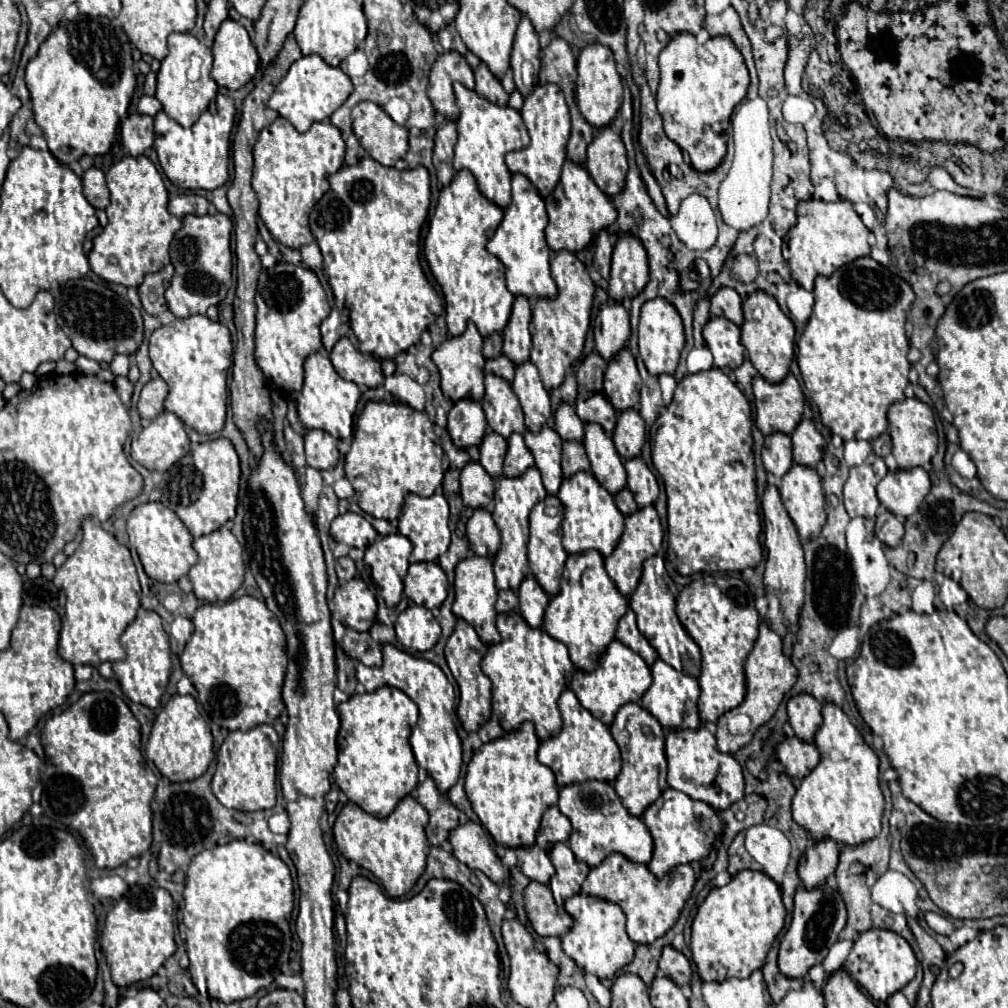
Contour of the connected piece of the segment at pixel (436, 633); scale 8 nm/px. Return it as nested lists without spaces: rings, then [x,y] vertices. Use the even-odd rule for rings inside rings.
[[[411,605],[395,621],[399,643],[411,653],[429,651],[441,637],[441,627],[427,607]]]

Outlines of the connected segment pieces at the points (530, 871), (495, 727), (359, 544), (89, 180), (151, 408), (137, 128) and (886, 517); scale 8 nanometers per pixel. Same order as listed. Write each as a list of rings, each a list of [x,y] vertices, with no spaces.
[[[537,845],[531,847],[531,849],[515,849],[515,855],[519,859],[519,869],[531,879],[531,881],[539,881],[539,883],[545,883],[549,885],[549,879],[555,875],[555,869],[553,869],[553,863],[549,861],[547,853],[543,849],[539,849]]]
[[[491,717],[491,719],[481,727],[479,737],[481,737],[481,741],[483,741],[483,743],[503,737],[503,729],[501,729],[501,725],[499,725],[499,719],[497,719],[497,717]]]
[[[345,513],[345,515],[339,515],[331,523],[331,537],[335,541],[341,541],[341,543],[349,545],[349,547],[367,549],[375,541],[377,531],[361,515],[357,515],[357,513]]]
[[[91,167],[83,175],[83,193],[85,199],[95,207],[95,209],[107,209],[109,205],[109,189],[105,183],[105,175],[101,169]]]
[[[161,377],[149,381],[143,387],[141,397],[139,397],[139,405],[137,405],[139,415],[143,419],[155,419],[157,415],[161,415],[165,411],[163,401],[165,401],[167,393],[169,393],[169,387],[167,387],[167,383]]]
[[[141,113],[130,114],[121,124],[121,143],[127,154],[137,157],[153,145],[153,119]]]
[[[883,509],[875,521],[875,535],[887,547],[897,547],[903,539],[903,523],[893,513]]]

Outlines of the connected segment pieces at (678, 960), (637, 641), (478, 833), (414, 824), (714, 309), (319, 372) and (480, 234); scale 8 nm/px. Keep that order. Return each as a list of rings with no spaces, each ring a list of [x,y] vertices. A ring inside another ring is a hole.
[[[665,947],[659,961],[659,975],[673,979],[679,987],[691,983],[691,967],[683,953],[673,947]]]
[[[627,609],[625,617],[619,621],[617,639],[619,639],[623,645],[627,645],[629,649],[633,649],[637,655],[641,655],[647,665],[653,665],[653,663],[657,661],[655,649],[649,645],[649,641],[647,641],[647,639],[639,633],[639,629],[637,629],[633,609]]]
[[[467,821],[457,825],[449,833],[449,843],[459,861],[471,865],[471,869],[479,869],[487,873],[491,881],[505,881],[505,867],[501,859],[495,855],[495,851],[491,849],[489,835],[479,823]]]
[[[407,795],[405,799],[399,801],[395,811],[385,819],[377,819],[365,813],[359,805],[347,803],[337,815],[337,821],[333,825],[333,835],[345,859],[355,861],[363,869],[371,871],[391,897],[401,897],[411,891],[411,887],[425,869],[427,849],[429,849],[425,837],[425,825],[427,825],[427,811],[411,795]]]
[[[719,289],[711,299],[711,315],[725,317],[735,325],[743,325],[743,299],[735,289]]]
[[[313,353],[311,357],[307,357],[305,383],[303,383],[301,395],[297,399],[299,419],[307,429],[323,429],[331,437],[335,437],[335,441],[339,443],[343,453],[345,453],[345,443],[351,443],[351,439],[353,439],[353,415],[357,409],[359,397],[361,397],[361,391],[359,391],[357,383],[345,381],[343,377],[339,377],[339,373],[335,371],[335,367],[327,355]]]
[[[463,169],[455,175],[449,187],[443,187],[433,219],[429,221],[429,233],[425,239],[425,259],[443,289],[447,301],[447,329],[449,335],[461,335],[467,321],[473,321],[481,337],[501,333],[511,317],[513,295],[505,285],[505,265],[487,251],[487,241],[493,237],[503,209],[487,201],[475,183],[475,177]]]

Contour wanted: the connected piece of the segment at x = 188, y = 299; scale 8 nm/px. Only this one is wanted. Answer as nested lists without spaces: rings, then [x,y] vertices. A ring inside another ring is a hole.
[[[223,213],[203,215],[203,217],[195,217],[195,215],[183,217],[183,227],[175,233],[169,247],[175,273],[169,289],[165,291],[167,307],[175,317],[205,313],[211,305],[219,305],[225,299],[227,289],[231,285],[231,271],[233,271],[231,229],[233,223]]]

